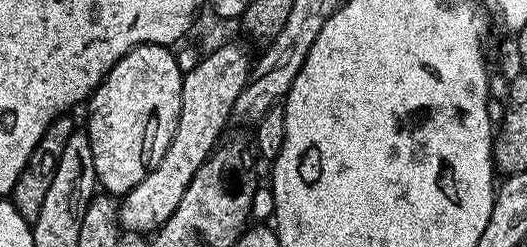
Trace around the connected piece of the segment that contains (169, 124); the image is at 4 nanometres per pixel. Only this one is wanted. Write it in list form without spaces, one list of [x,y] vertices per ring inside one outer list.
[[[140,45],[131,50],[99,83],[99,87],[87,102],[91,139],[91,155],[95,155],[97,184],[110,195],[130,193],[139,182],[163,159],[171,139],[175,135],[175,123],[179,119],[179,99],[183,70],[177,62],[176,52],[164,45]]]

